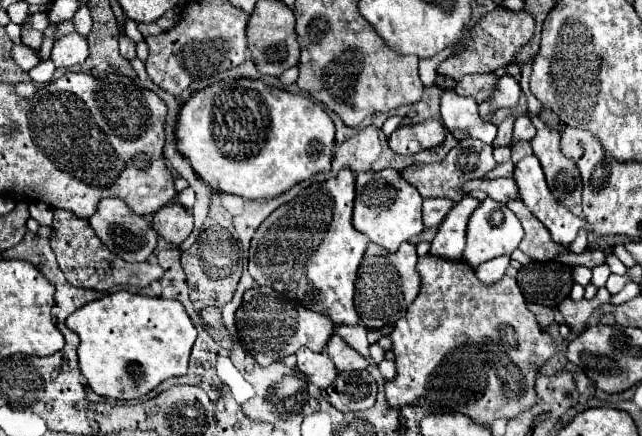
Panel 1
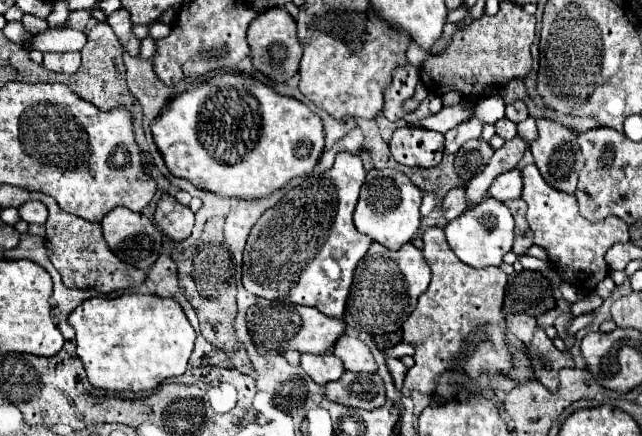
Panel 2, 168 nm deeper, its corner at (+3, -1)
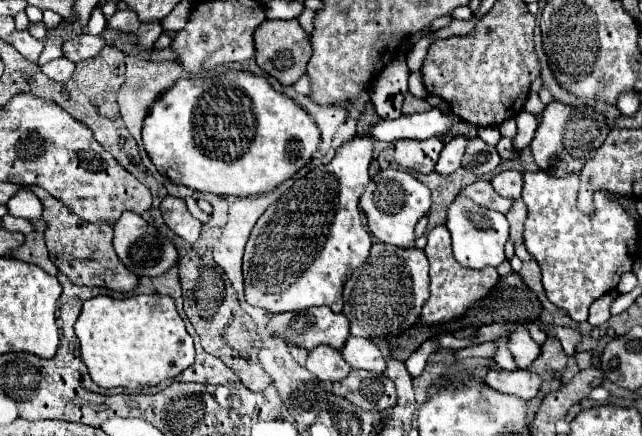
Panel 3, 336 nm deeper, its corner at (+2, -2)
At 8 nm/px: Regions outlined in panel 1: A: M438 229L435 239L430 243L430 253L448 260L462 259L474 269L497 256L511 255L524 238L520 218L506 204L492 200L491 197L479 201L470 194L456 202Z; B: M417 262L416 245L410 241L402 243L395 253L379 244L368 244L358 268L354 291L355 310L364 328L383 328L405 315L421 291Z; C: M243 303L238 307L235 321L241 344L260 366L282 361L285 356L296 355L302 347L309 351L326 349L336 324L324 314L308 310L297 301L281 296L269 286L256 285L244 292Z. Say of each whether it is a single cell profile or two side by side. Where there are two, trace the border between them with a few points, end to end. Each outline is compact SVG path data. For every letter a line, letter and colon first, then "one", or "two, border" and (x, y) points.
A: two, border (480, 201), (465, 224), (465, 245), (461, 254), (462, 258)
B: one
C: one

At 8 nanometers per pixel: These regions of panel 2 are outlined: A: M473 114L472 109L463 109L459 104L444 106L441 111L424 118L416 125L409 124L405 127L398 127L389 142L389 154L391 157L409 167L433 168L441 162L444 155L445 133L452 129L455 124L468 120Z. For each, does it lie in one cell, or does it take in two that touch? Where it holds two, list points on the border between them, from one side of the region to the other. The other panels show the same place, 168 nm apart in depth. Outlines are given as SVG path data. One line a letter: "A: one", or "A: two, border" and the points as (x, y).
A: two, border (416, 125), (423, 126), (426, 129), (438, 130), (444, 134)

